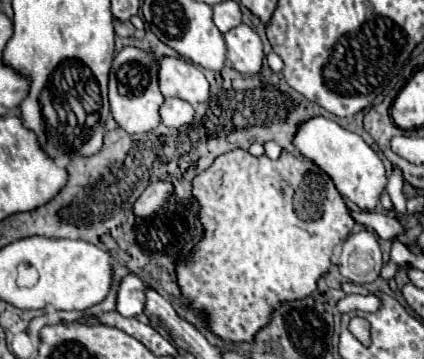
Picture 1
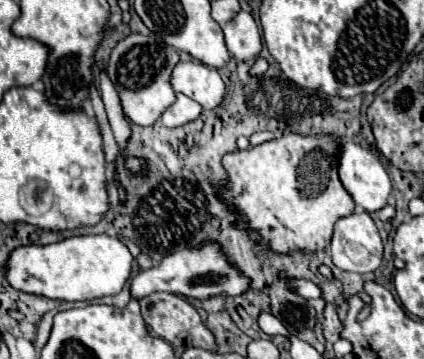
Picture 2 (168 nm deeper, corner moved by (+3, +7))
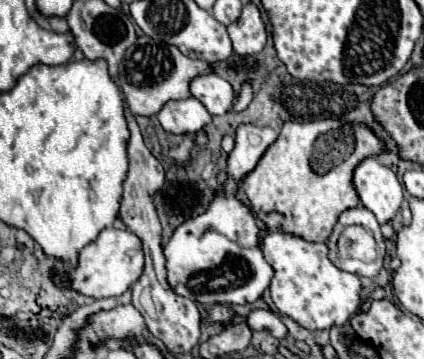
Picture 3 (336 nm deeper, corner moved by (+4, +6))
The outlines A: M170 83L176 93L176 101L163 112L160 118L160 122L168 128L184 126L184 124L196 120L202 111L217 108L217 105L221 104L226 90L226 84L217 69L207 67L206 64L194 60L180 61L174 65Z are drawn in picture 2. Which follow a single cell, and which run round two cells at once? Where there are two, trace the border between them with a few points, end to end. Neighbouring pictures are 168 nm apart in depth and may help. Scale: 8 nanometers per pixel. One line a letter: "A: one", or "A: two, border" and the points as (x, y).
A: two, border (176, 93), (184, 93), (197, 101), (205, 109)

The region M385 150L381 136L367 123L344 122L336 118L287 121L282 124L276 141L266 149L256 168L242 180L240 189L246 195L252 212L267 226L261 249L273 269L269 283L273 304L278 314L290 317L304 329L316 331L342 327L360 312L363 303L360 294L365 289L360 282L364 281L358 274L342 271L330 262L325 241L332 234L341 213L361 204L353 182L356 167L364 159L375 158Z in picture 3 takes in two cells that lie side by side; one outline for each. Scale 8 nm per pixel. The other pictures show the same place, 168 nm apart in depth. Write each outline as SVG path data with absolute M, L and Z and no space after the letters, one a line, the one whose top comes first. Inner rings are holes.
M336 118L310 122L287 121L282 124L276 141L266 149L256 168L244 177L240 189L246 195L255 217L267 228L280 229L312 242L325 242L341 213L361 204L353 182L356 167L364 159L375 158L385 150L381 136L367 123L344 122Z
M266 227L265 231L261 249L273 269L269 290L278 314L290 317L304 329L316 331L342 327L360 312L363 303L360 294L365 289L360 282L364 281L358 274L342 271L332 264L325 242L308 241L276 228Z

